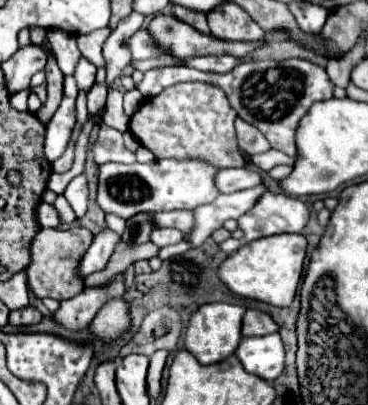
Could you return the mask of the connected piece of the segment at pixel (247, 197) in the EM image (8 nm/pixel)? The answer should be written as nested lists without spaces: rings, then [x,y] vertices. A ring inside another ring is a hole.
[[[262,183],[252,189],[220,195],[220,199],[216,199],[214,203],[196,207],[196,227],[186,239],[192,243],[192,247],[200,247],[212,235],[212,231],[222,227],[222,221],[240,219],[262,197],[266,189],[270,187]]]

